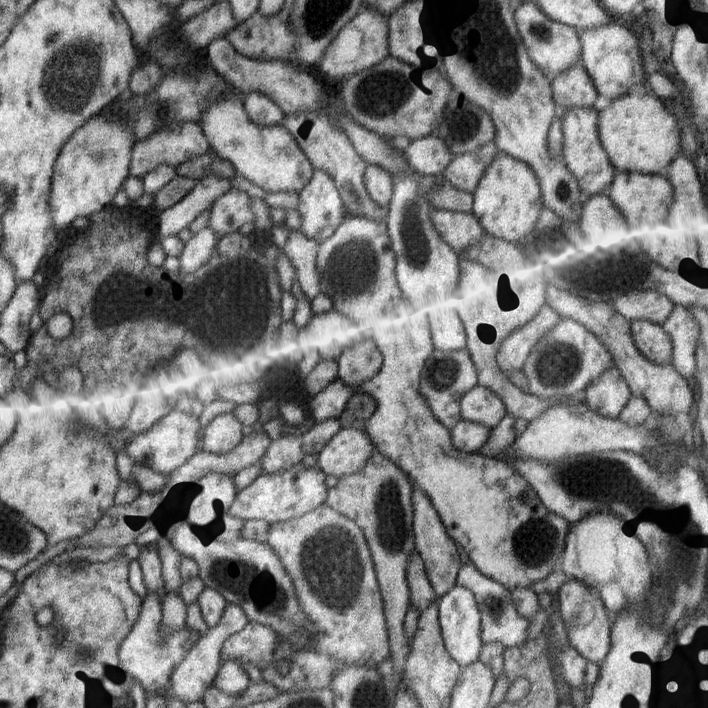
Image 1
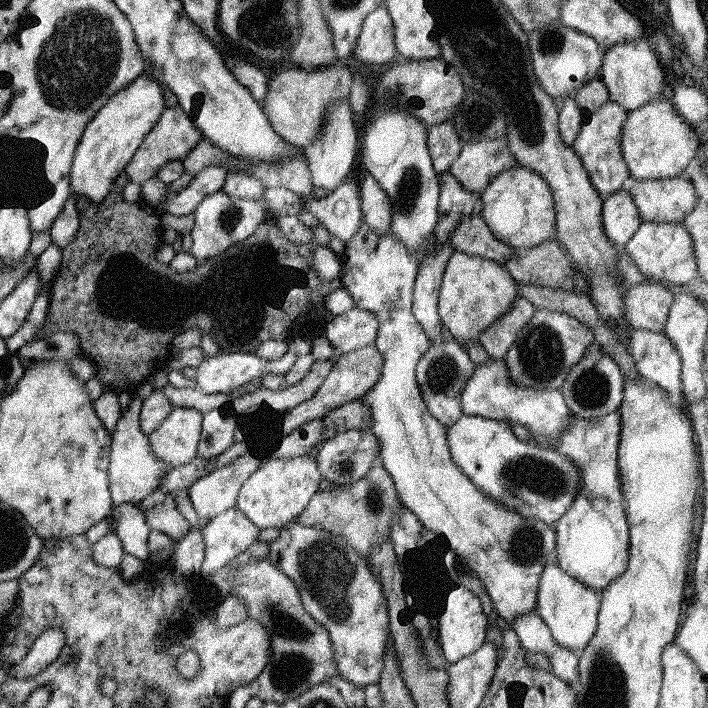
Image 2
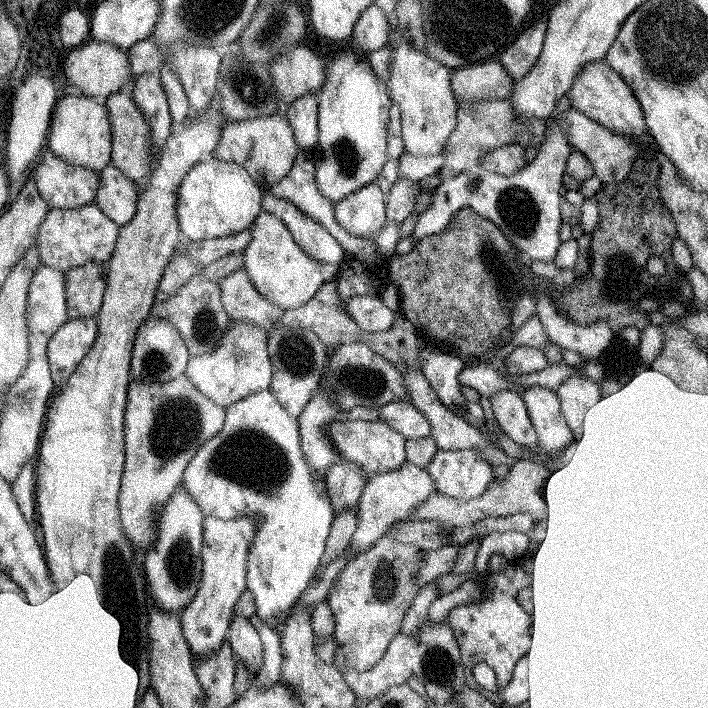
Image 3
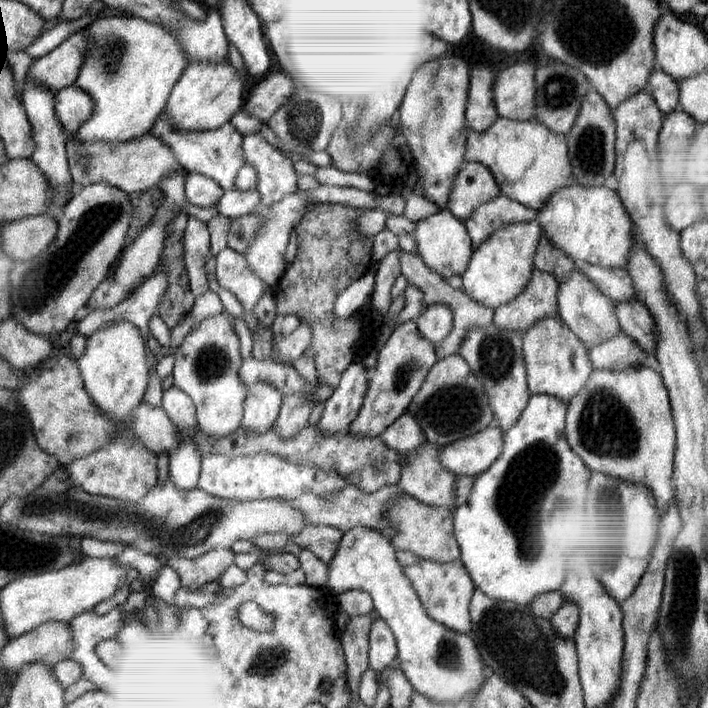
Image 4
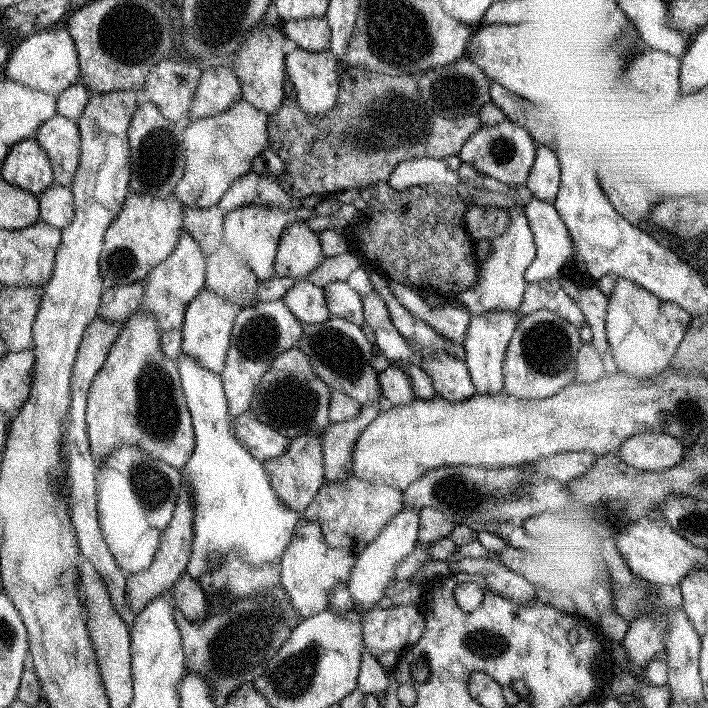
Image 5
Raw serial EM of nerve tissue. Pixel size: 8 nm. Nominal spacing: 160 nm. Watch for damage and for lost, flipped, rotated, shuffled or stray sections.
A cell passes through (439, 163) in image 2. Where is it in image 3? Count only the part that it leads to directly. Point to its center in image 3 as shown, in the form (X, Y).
(301, 117)

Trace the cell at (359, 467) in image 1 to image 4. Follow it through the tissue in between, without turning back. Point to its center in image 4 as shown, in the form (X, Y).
(469, 457)

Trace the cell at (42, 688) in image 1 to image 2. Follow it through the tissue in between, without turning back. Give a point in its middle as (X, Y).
(136, 630)

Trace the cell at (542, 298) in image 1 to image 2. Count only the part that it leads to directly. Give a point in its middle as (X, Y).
(475, 293)

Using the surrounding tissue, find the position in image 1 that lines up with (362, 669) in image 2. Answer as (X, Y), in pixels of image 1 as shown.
(368, 668)

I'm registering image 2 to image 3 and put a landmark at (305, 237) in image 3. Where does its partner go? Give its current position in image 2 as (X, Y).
(437, 249)

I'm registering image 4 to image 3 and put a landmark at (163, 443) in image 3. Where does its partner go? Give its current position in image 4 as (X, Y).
(629, 459)

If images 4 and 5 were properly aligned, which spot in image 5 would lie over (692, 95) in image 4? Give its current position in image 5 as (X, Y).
(55, 98)

